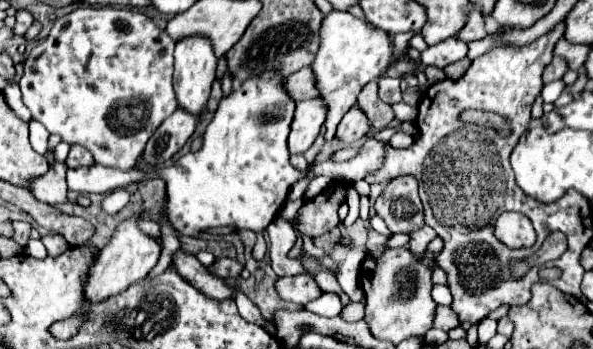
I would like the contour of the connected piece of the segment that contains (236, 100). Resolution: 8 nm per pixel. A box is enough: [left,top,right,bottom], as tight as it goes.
[157,69,385,235]

